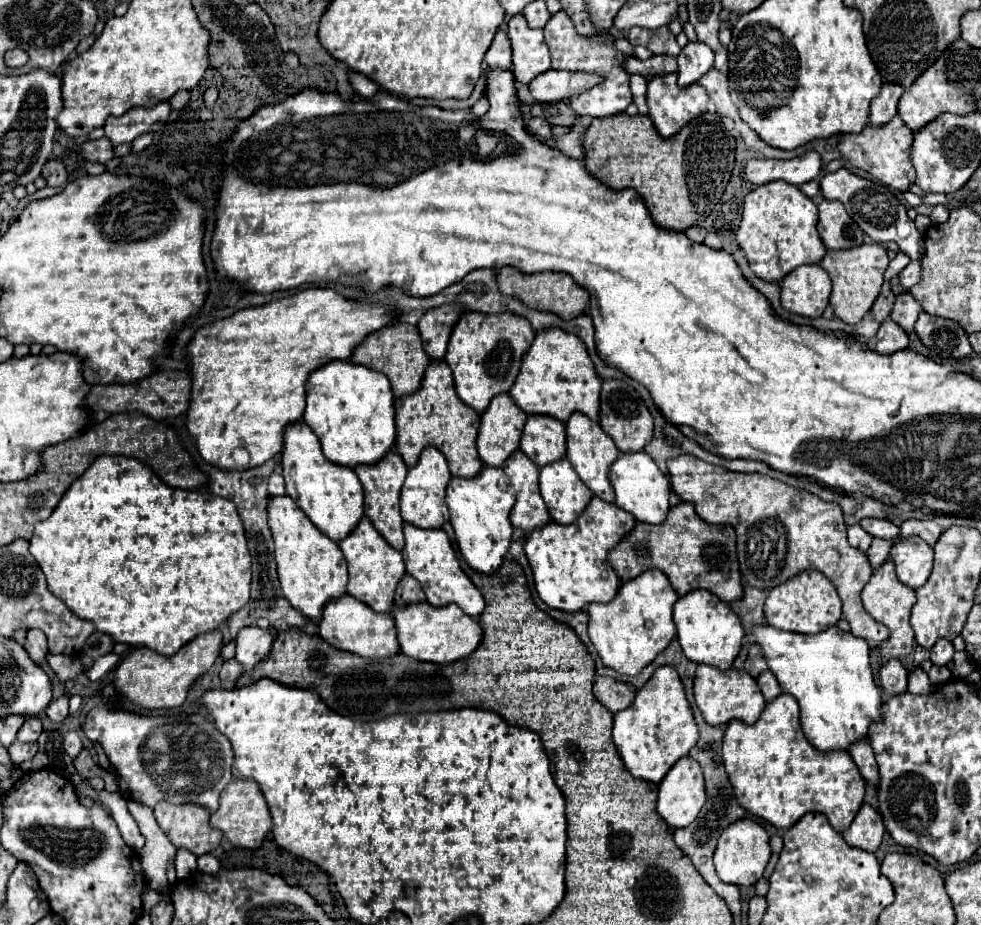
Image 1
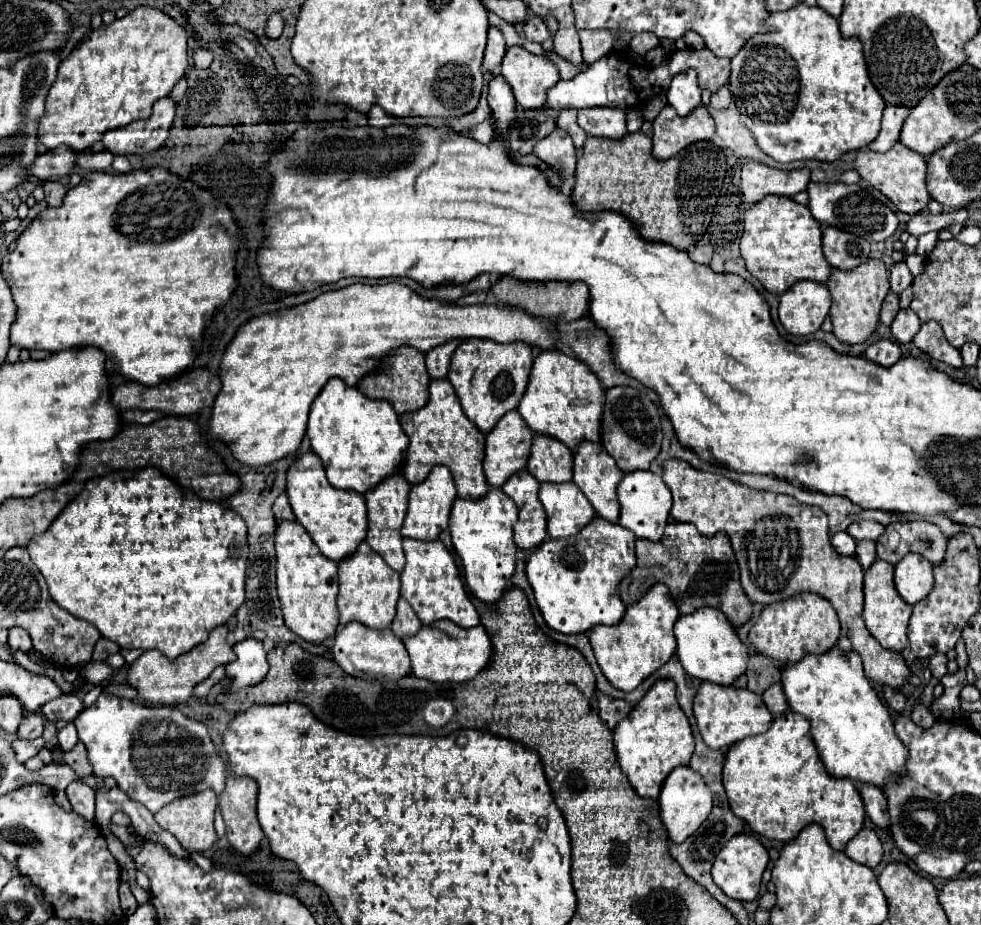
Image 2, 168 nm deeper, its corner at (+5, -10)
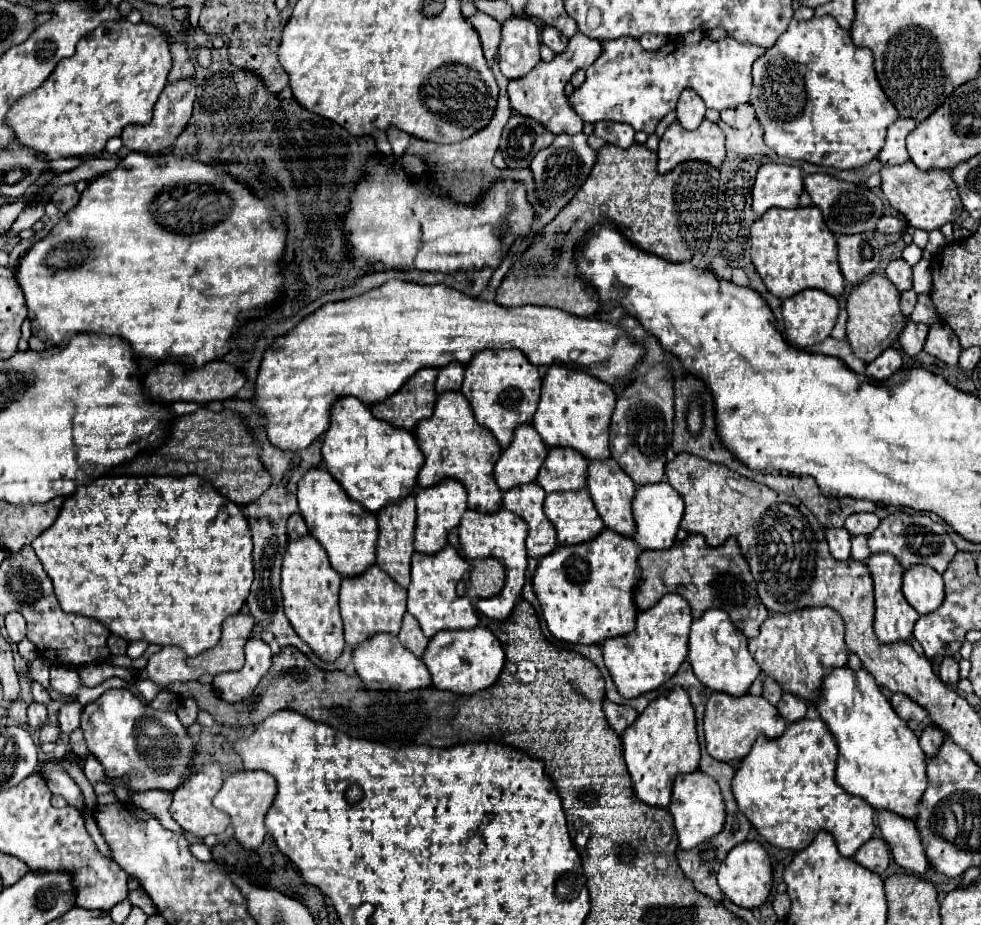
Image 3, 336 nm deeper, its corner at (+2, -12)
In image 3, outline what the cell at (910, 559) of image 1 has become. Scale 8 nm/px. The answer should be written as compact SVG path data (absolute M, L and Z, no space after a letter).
M912 566L904 572L902 584L904 598L922 616L930 614L944 602L944 582L942 576L928 566Z

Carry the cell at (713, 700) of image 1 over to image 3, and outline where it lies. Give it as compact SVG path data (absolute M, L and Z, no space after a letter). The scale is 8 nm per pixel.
M714 692L706 704L706 714L704 714L704 734L706 734L706 750L720 762L740 762L756 742L760 734L766 738L774 740L784 734L786 722L778 714L776 706L772 706L766 698L762 696L742 696L734 698L728 694Z

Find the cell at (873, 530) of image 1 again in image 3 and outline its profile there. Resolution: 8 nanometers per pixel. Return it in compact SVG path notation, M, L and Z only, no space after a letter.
M858 512L858 514L852 514L846 518L844 528L850 534L868 534L868 532L872 532L872 528L876 528L876 524L880 524L880 518L876 514Z

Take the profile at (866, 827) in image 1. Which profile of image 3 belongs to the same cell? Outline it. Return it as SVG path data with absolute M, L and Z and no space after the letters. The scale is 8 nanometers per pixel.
M872 838L856 852L854 858L864 868L868 868L868 870L872 870L876 874L882 874L888 868L888 862L890 862L888 844L882 838Z

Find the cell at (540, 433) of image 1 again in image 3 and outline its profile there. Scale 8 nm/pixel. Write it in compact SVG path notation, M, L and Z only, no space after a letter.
M554 448L544 460L538 484L546 492L568 492L586 488L588 460L572 448Z

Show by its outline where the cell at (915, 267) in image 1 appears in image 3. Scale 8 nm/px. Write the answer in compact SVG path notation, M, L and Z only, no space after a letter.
M898 258L898 260L892 260L888 266L886 266L886 278L900 290L910 290L912 288L912 266L906 264L906 260Z

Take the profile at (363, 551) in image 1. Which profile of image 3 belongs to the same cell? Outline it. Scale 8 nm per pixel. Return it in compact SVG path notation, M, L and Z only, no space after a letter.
M372 566L362 576L342 580L340 612L342 612L342 620L344 620L346 644L356 648L364 640L372 638L374 634L380 634L380 632L398 634L400 632L400 622L406 612L406 590L400 588L378 566Z

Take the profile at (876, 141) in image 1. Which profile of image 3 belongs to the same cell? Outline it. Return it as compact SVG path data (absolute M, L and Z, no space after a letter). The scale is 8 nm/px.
M910 160L898 166L884 166L880 170L882 190L892 208L896 208L910 226L922 228L926 232L938 230L948 222L954 222L964 212L960 202L960 194L956 192L956 184L952 182L948 172L920 172Z

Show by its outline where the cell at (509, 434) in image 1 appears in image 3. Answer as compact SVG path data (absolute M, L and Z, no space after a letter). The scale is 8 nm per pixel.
M522 424L516 428L512 444L502 450L500 460L494 468L494 478L502 492L508 488L536 482L538 470L548 456L548 446L540 440L532 424Z

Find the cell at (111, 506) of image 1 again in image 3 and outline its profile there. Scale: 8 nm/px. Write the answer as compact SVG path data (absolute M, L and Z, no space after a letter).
M104 476L90 484L84 484L76 490L74 496L66 498L62 504L62 512L58 514L56 522L32 542L32 548L38 556L38 560L44 566L44 572L50 576L54 584L54 592L58 596L58 602L64 612L84 614L90 618L96 618L98 622L106 624L112 634L122 636L124 640L148 640L150 644L160 646L180 646L188 656L202 654L210 648L214 648L220 640L220 628L222 622L228 616L234 616L244 606L252 580L254 580L254 560L252 560L252 530L248 522L244 520L242 510L216 492L216 488L210 482L200 480L198 476L184 476L184 478L172 478L172 476Z

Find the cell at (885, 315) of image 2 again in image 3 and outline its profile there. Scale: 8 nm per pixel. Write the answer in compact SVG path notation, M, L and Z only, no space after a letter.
M906 290L906 292L902 294L900 308L902 308L904 316L910 316L910 314L912 314L912 310L914 310L914 306L916 306L916 298L918 298L918 294L916 294L914 290Z

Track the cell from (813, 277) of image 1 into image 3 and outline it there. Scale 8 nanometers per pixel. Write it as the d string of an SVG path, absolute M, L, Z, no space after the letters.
M802 290L782 302L784 334L800 348L826 340L838 318L838 300L822 290Z

